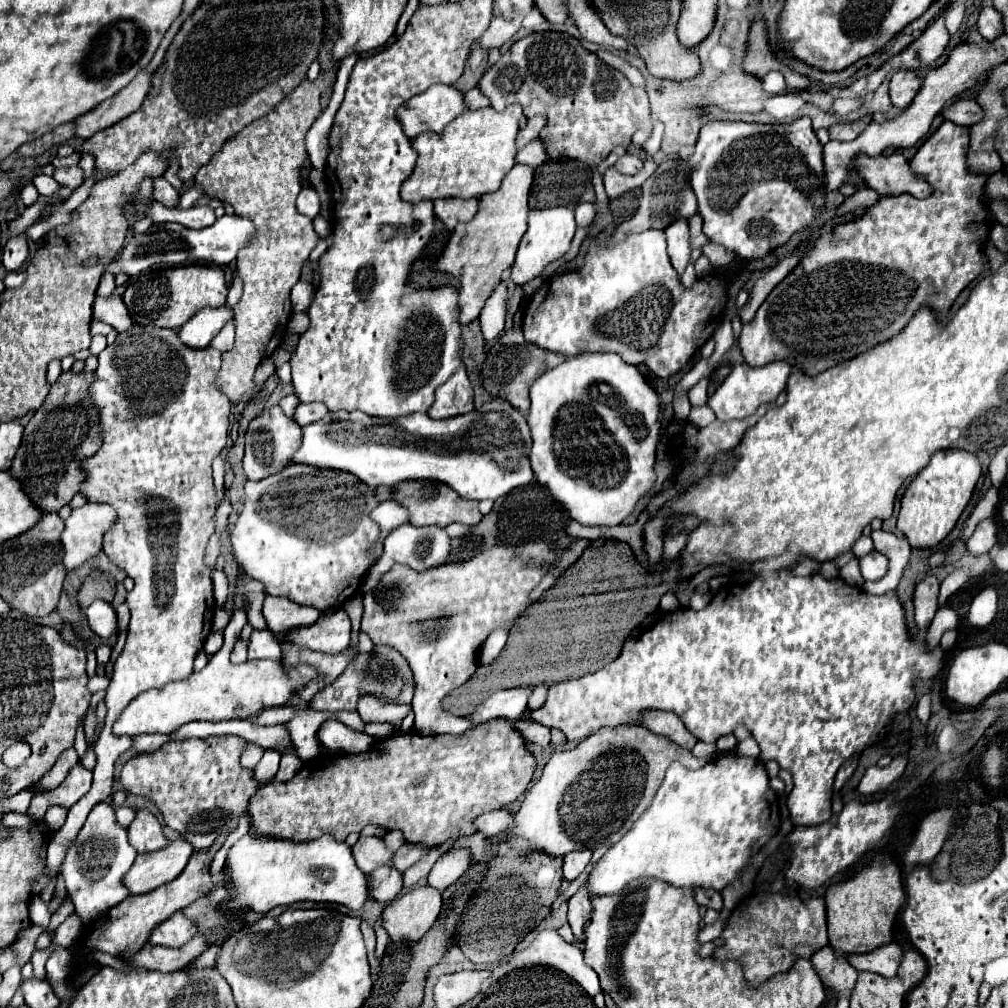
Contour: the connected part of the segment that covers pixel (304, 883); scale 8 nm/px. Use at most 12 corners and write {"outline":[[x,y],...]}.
{"outline":[[244,835],[226,857],[228,909],[296,901],[360,911],[346,843]]}

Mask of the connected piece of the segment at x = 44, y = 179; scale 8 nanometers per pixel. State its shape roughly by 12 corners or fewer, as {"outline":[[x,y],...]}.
{"outline":[[36,175],[34,187],[40,195],[52,195],[60,189],[54,177]]}

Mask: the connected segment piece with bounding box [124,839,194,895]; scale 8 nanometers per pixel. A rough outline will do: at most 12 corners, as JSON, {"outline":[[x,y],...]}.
{"outline":[[178,839],[138,855],[124,885],[154,891],[182,873],[194,847]]}

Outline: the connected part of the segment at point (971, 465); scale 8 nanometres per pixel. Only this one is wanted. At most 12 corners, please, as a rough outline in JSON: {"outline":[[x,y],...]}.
{"outline":[[936,451],[908,485],[898,529],[936,547],[968,505],[974,453]]}

